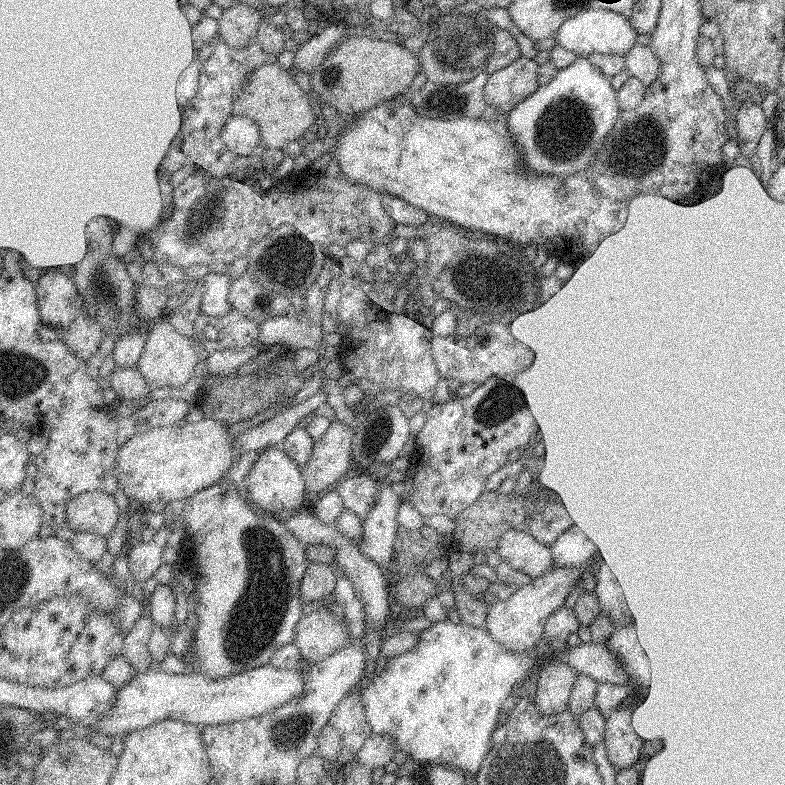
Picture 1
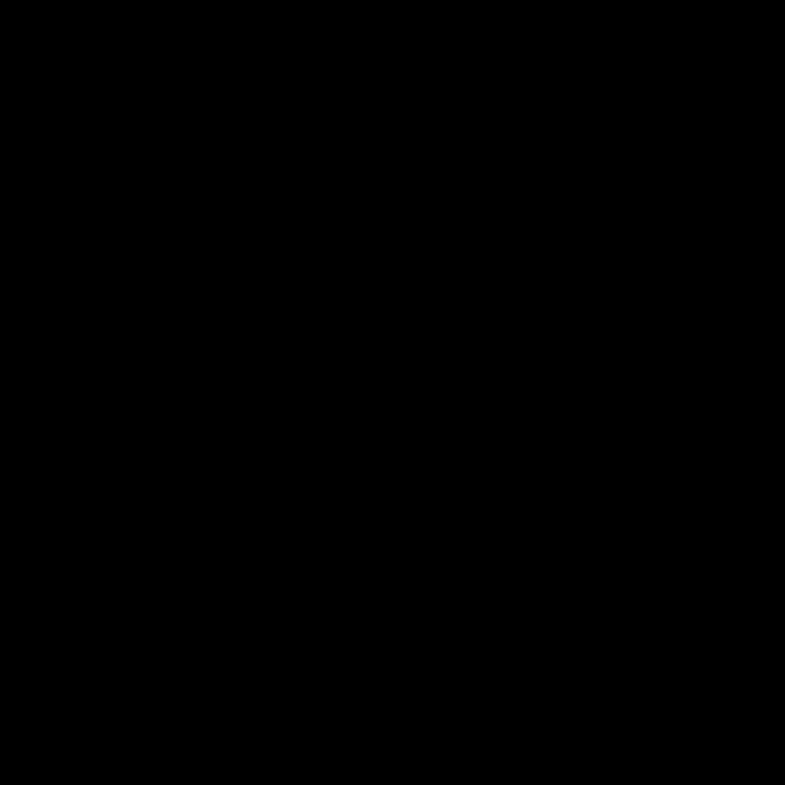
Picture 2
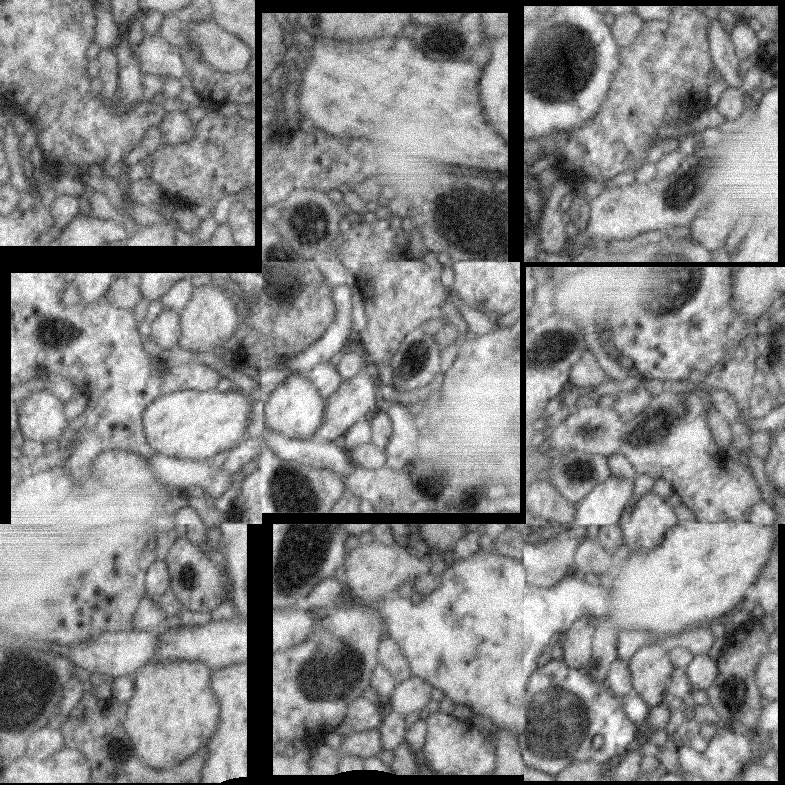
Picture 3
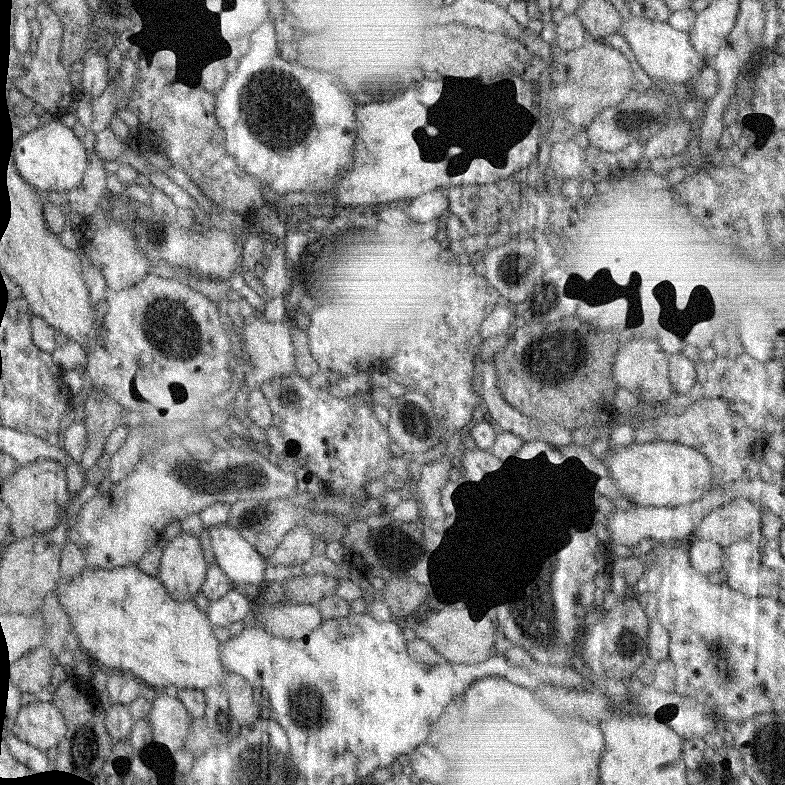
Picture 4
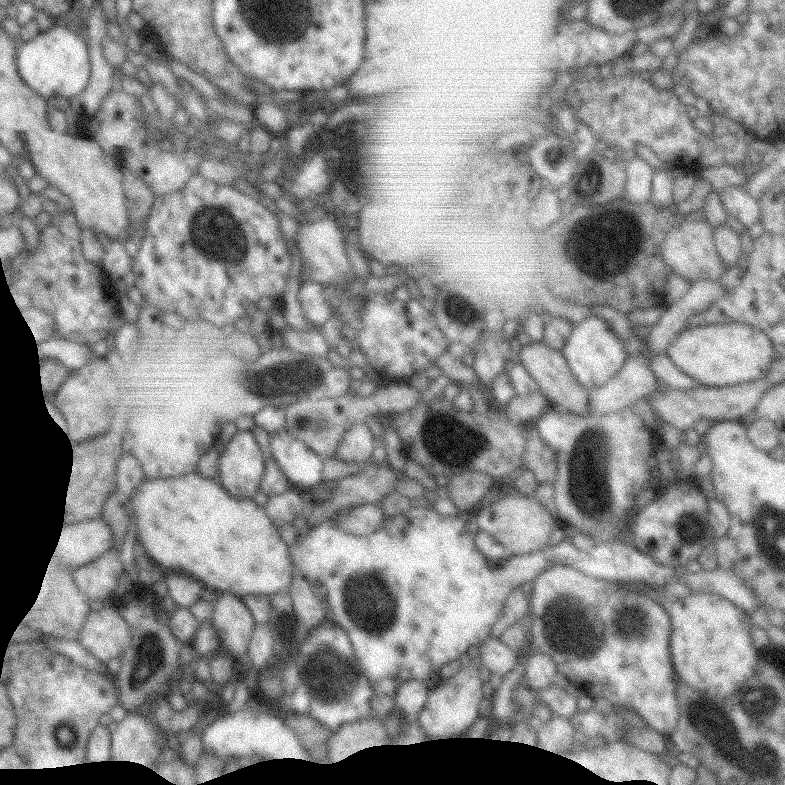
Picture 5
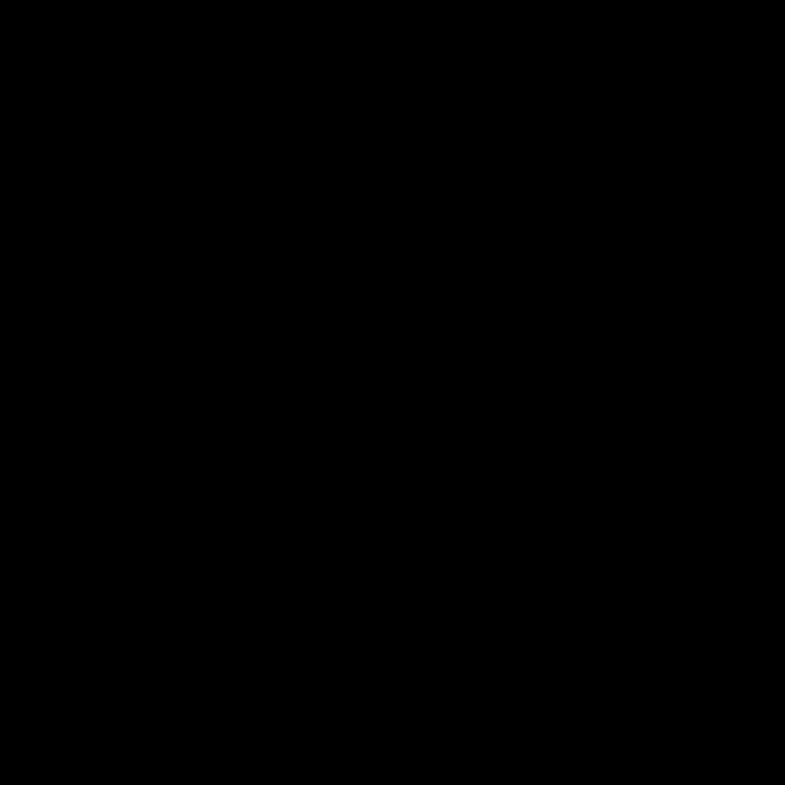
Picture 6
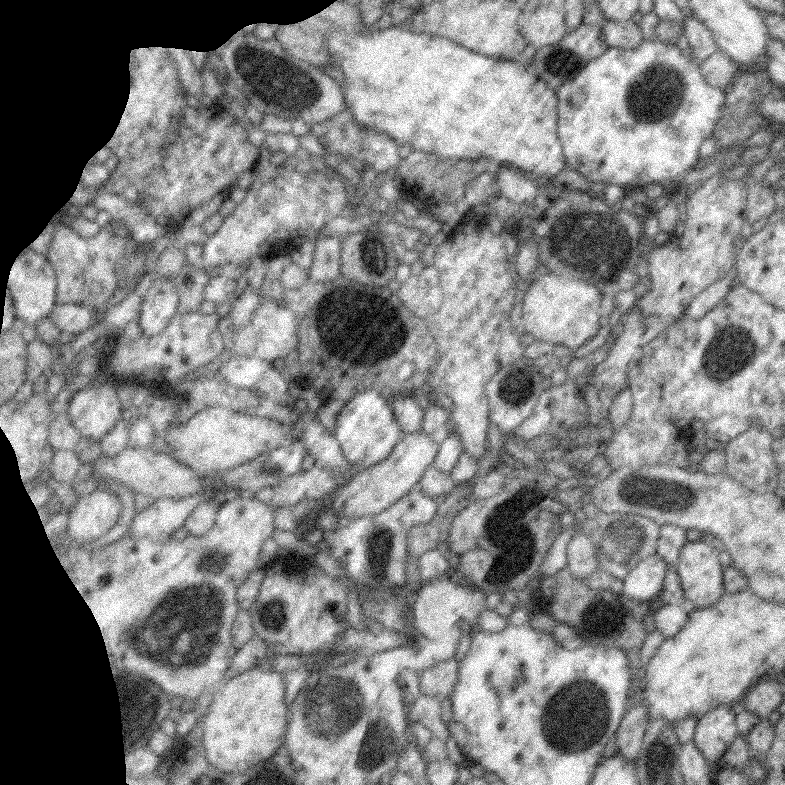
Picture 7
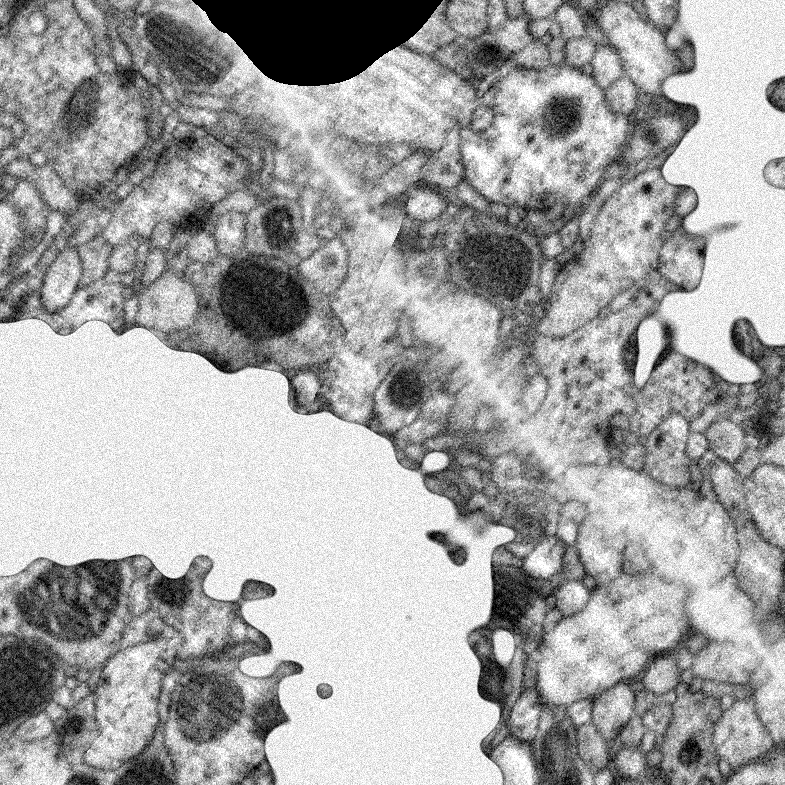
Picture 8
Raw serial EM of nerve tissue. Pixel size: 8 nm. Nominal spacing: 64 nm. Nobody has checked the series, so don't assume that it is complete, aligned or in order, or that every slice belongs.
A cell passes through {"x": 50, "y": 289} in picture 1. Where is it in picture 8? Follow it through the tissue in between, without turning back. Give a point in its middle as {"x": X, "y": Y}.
{"x": 61, "y": 279}

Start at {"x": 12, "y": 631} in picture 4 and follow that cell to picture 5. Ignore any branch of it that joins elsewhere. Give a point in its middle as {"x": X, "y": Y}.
{"x": 74, "y": 546}

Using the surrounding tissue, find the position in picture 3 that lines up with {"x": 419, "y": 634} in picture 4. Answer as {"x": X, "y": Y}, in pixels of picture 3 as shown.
{"x": 423, "y": 568}

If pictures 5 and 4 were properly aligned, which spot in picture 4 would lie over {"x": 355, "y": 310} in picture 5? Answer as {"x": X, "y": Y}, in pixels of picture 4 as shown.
{"x": 303, "y": 412}

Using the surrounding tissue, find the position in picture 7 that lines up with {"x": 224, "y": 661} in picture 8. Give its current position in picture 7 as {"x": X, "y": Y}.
{"x": 348, "y": 660}

